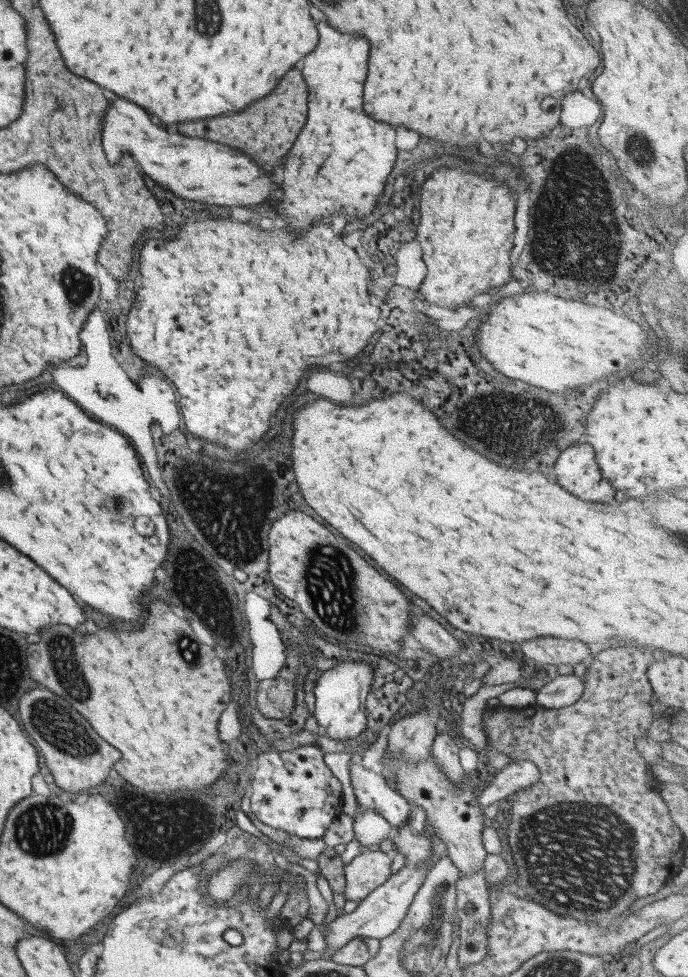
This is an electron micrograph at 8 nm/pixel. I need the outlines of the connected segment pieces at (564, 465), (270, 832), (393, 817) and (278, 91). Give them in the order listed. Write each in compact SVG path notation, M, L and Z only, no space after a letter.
M586 441L561 452L553 472L555 482L581 500L609 504L615 496L614 488L599 472L594 449Z
M252 813L247 816L252 825L263 835L268 836L278 845L283 845L287 850L295 852L298 858L309 858L309 860L317 860L325 844L321 838L297 838L279 828L269 828L263 822L259 822Z
M357 757L348 761L352 791L358 810L373 810L391 826L403 827L408 820L411 804L407 802L386 780L375 772L360 765Z
M291 68L281 78L277 88L273 92L269 92L269 96L265 96L265 100L253 102L249 108L245 108L245 112L213 118L207 122L177 124L177 132L181 132L183 136L189 136L189 138L203 138L203 140L219 142L219 144L225 142L230 147L233 146L253 158L263 173L272 174L273 168L283 161L305 124L307 114L305 88L301 74L295 68Z

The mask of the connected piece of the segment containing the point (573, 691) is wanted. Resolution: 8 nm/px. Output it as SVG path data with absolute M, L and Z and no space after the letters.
M557 675L542 687L534 687L535 704L546 709L561 708L573 704L583 692L583 677Z

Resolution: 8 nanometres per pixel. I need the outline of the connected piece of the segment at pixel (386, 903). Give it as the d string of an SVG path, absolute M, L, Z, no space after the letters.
M434 832L430 838L430 855L418 867L403 866L397 872L388 875L388 879L377 886L375 890L369 892L365 898L362 898L352 912L336 917L329 923L327 935L324 936L327 944L327 952L322 952L324 959L327 955L331 958L335 951L339 950L355 936L377 938L380 941L393 933L406 915L408 906L411 904L415 893L423 884L426 872L444 856L446 856L445 845L441 842L439 835Z

